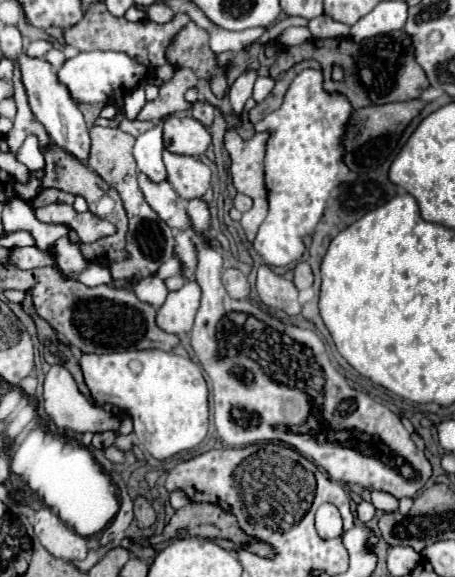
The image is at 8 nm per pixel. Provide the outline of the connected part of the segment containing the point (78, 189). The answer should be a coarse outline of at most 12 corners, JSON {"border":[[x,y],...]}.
{"border":[[56,145],[40,149],[44,177],[16,183],[28,201],[56,187],[80,195],[94,211],[108,183]]}

